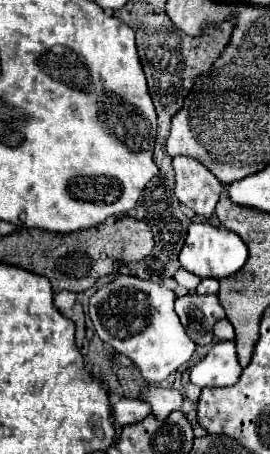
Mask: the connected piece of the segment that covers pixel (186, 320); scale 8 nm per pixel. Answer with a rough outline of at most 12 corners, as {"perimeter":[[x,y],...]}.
{"perimeter":[[216,296],[176,298],[176,314],[198,346],[212,344],[212,326],[224,318]]}

